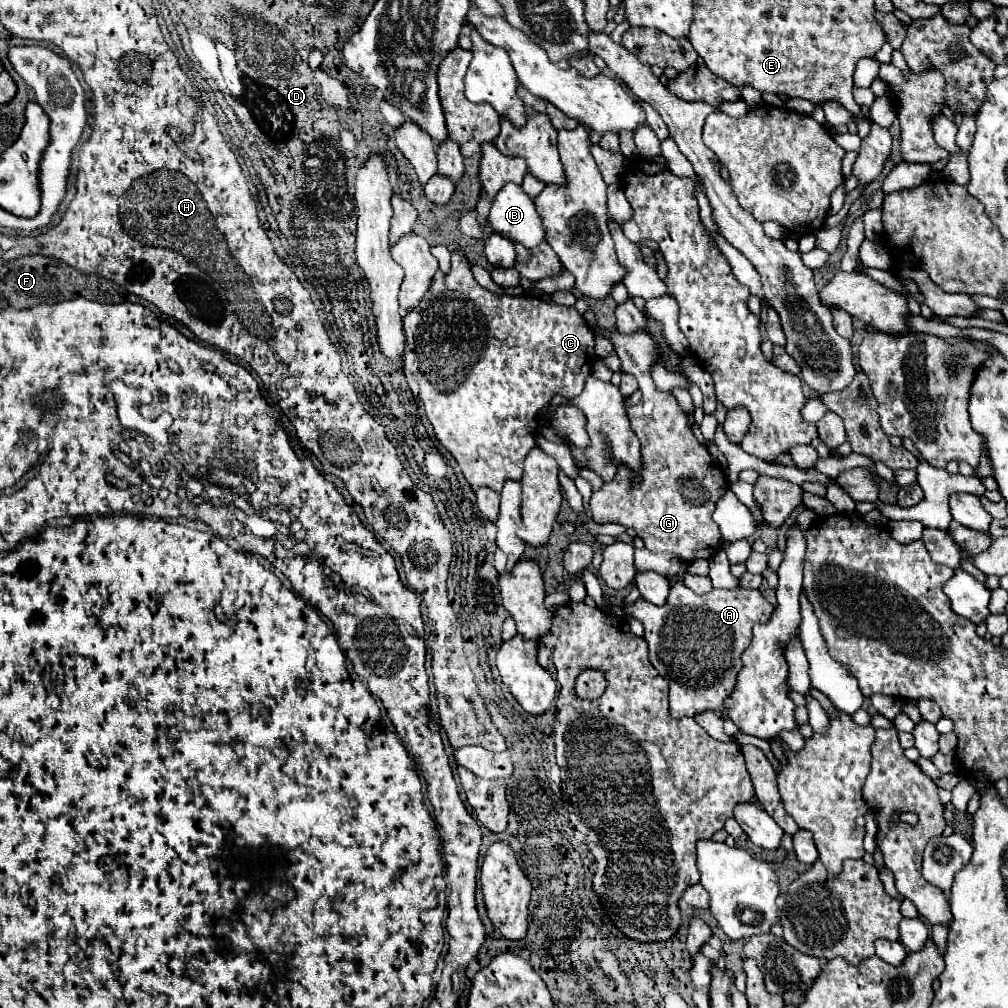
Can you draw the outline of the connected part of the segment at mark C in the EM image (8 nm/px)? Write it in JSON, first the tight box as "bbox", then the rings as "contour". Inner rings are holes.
{"bbox":[404,252,596,492],"contour":[[[452,252],[452,270],[450,274],[442,274],[440,270],[434,276],[434,282],[430,286],[430,292],[426,294],[426,298],[420,302],[418,308],[410,310],[404,318],[404,332],[406,332],[406,342],[408,348],[416,354],[416,372],[412,372],[412,378],[418,384],[418,392],[426,410],[428,420],[434,426],[434,434],[438,438],[438,442],[454,456],[454,460],[458,462],[466,482],[470,484],[472,490],[476,488],[490,488],[494,492],[502,492],[502,486],[506,480],[520,480],[522,478],[522,462],[526,458],[526,454],[534,448],[534,438],[538,434],[538,412],[542,406],[546,406],[550,402],[550,398],[554,394],[560,394],[564,398],[576,398],[582,390],[584,390],[584,382],[586,378],[592,374],[592,364],[596,362],[596,354],[594,354],[594,332],[592,328],[586,324],[586,320],[572,308],[572,306],[562,306],[556,302],[544,302],[540,304],[540,298],[530,296],[530,294],[522,294],[522,296],[498,296],[492,294],[490,290],[482,288],[470,270],[470,262],[462,252]]]}

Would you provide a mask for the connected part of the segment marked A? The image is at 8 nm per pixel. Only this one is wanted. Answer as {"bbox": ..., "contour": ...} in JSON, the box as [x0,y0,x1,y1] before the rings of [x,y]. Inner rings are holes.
{"bbox":[622,580,774,718],"contour":[[[678,580],[672,584],[668,602],[664,606],[654,606],[644,598],[638,598],[632,604],[622,604],[622,610],[626,620],[636,618],[638,622],[642,622],[646,632],[644,640],[650,646],[650,662],[670,686],[670,714],[672,718],[684,718],[696,716],[704,710],[714,710],[724,704],[724,700],[730,696],[730,690],[734,688],[738,670],[742,668],[740,656],[742,650],[750,644],[752,626],[758,622],[768,622],[774,606],[764,600],[760,590],[712,590],[698,596]]]}

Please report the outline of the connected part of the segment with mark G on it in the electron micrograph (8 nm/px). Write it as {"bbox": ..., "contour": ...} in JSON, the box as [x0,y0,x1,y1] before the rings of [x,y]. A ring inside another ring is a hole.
{"bbox":[590,330,728,562],"contour":[[[612,330],[612,342],[622,362],[620,372],[632,374],[640,384],[642,400],[634,408],[628,408],[626,414],[634,434],[642,442],[644,468],[642,468],[642,474],[634,478],[630,470],[626,470],[626,466],[620,466],[614,482],[604,484],[600,490],[592,492],[592,498],[590,498],[592,520],[596,524],[622,524],[626,528],[634,528],[650,552],[670,552],[680,556],[686,562],[694,562],[698,558],[710,558],[720,550],[720,540],[722,540],[718,524],[712,520],[712,512],[718,498],[728,490],[728,482],[722,470],[712,462],[706,446],[698,444],[692,432],[690,420],[684,414],[684,410],[678,406],[676,398],[672,394],[656,390],[650,378],[650,362],[654,362],[654,350],[650,350],[650,338],[646,338],[644,334],[624,336]]]}

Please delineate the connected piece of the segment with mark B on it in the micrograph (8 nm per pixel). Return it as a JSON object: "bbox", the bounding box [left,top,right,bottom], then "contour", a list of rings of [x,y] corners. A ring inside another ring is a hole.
{"bbox":[488,184,546,248],"contour":[[[506,184],[504,190],[496,194],[488,222],[494,232],[526,248],[536,248],[546,240],[536,204],[518,184]]]}

